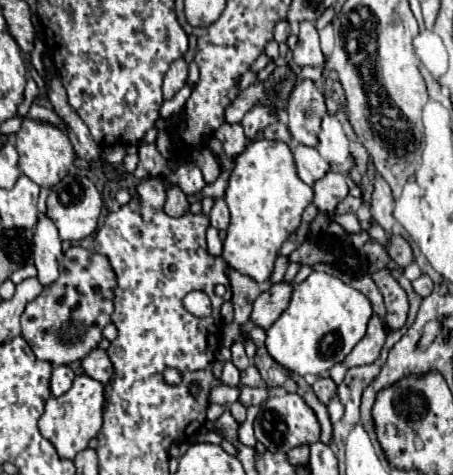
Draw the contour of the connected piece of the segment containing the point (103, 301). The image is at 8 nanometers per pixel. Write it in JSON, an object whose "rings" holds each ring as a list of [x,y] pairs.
{"rings":[[[70,246],[58,264],[60,276],[28,302],[22,312],[22,336],[36,354],[54,366],[86,358],[104,338],[102,330],[114,312],[116,274],[106,256],[84,246]]]}

